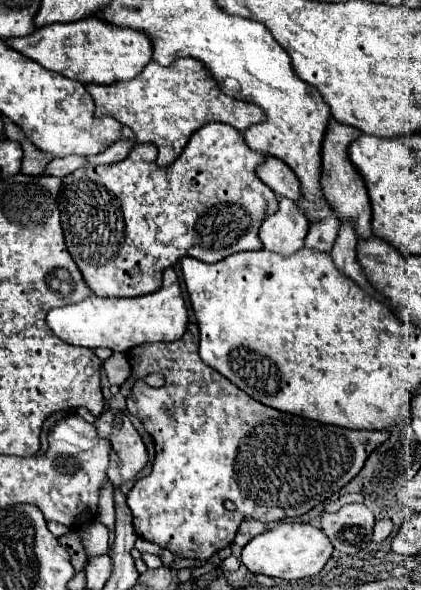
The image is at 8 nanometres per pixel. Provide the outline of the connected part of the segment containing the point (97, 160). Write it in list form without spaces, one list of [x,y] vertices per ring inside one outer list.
[[[129,135],[129,139],[119,139],[117,143],[107,147],[103,153],[87,157],[87,161],[91,165],[111,165],[111,163],[117,163],[117,161],[121,161],[121,159],[125,159],[129,155],[133,145],[135,145],[135,139],[133,139],[133,135]]]

